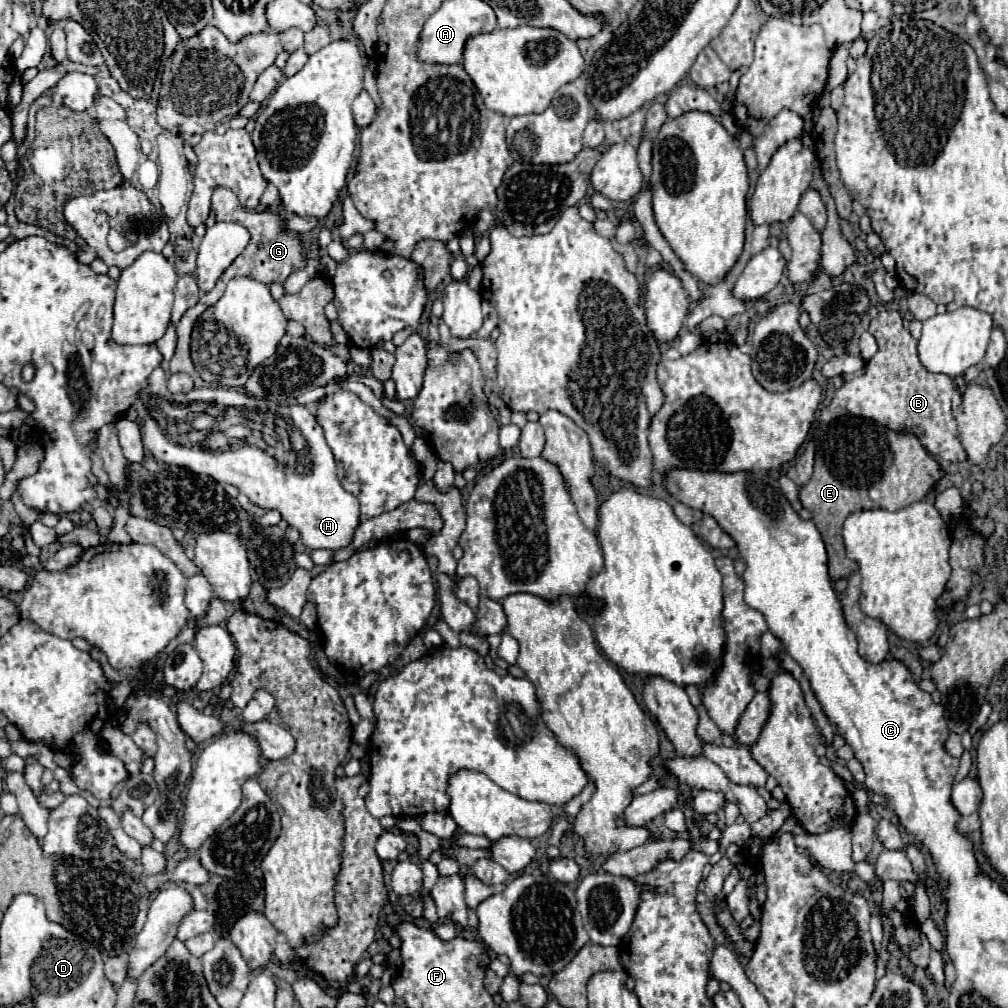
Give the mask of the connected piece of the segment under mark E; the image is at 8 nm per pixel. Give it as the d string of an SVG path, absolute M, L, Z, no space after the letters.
M839 417L829 423L825 437L817 445L815 453L815 473L807 485L801 487L799 499L805 509L813 513L813 523L823 535L827 555L829 555L829 577L833 581L847 579L851 573L859 569L859 565L847 557L845 547L843 547L843 537L841 537L841 527L843 519L847 515L861 511L861 509L887 509L887 511L897 511L903 509L911 503L921 501L935 485L937 481L945 475L941 465L925 451L925 447L919 443L917 435L911 433L901 433L893 431L889 427L883 427L881 423L865 417Z

